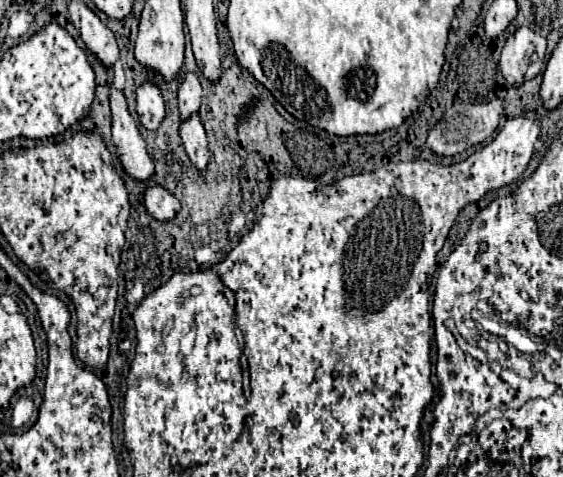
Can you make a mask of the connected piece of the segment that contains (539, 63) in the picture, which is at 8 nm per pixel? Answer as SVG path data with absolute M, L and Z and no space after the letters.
M519 27L509 37L501 51L499 69L511 85L521 85L523 81L535 77L543 67L547 41L533 27Z

